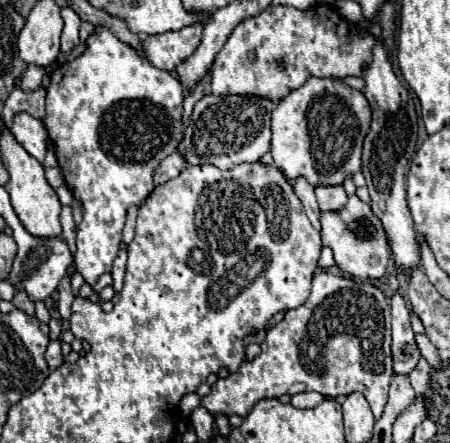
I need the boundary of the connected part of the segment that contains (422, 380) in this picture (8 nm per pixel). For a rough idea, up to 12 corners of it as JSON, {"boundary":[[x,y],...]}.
{"boundary":[[420,358],[408,374],[416,394],[426,390],[430,382],[430,364]]}

